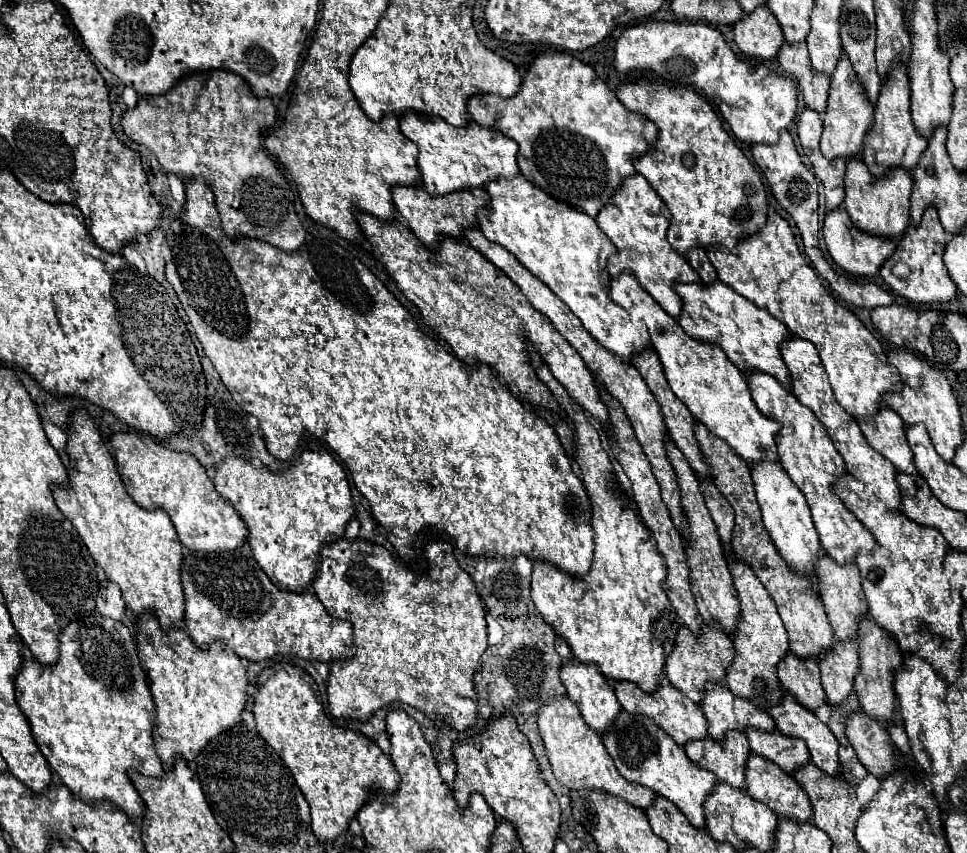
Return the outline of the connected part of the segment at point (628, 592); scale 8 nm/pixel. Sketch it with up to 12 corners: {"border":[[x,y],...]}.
{"border":[[537,354],[593,504],[583,580],[533,562],[531,598],[581,664],[655,692],[679,630],[665,562],[611,488],[597,424]]}

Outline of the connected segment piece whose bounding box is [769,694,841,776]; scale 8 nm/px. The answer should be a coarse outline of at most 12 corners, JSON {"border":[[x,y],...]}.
{"border":[[785,694],[769,712],[777,730],[805,740],[811,760],[841,776],[839,742],[807,708]]}

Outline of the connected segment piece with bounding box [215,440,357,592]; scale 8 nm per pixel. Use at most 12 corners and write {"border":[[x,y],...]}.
{"border":[[317,440],[285,474],[235,456],[215,488],[283,592],[357,516]]}

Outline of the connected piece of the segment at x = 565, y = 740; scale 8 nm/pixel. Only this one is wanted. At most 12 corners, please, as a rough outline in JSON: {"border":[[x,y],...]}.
{"border":[[569,698],[541,706],[553,774],[641,810],[653,790],[617,772],[601,736]]}

